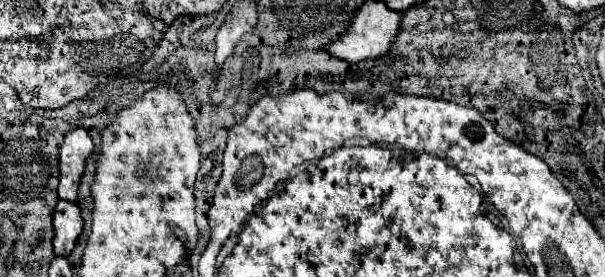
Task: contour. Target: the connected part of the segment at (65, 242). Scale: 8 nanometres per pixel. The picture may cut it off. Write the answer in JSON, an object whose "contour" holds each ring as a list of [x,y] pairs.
{"contour":[[[59,200],[53,212],[53,252],[69,256],[75,248],[75,242],[83,230],[81,210],[75,202]]]}

